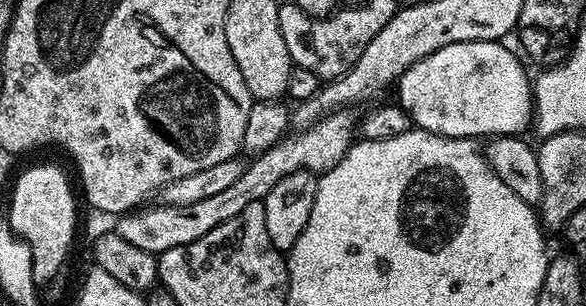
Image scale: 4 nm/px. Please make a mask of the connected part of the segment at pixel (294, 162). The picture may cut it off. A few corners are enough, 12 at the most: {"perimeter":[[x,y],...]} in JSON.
{"perimeter":[[331,113],[249,163],[233,186],[190,206],[131,211],[116,232],[153,254],[196,242],[305,168],[350,149],[356,120]]}

